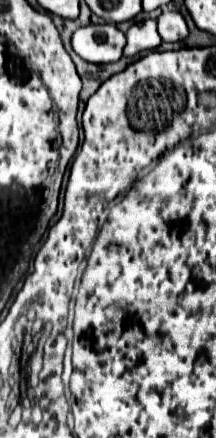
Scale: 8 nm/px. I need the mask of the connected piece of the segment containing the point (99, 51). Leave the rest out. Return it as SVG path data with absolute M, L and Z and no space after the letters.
M112 24L102 26L84 26L78 28L72 36L74 52L86 62L118 62L122 58L122 50L126 44L124 32L120 32Z

